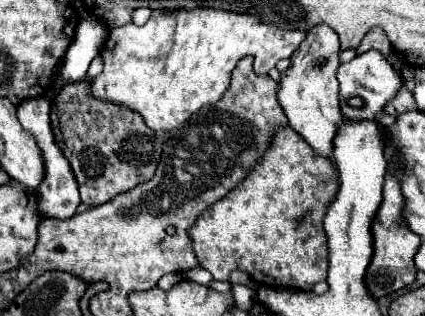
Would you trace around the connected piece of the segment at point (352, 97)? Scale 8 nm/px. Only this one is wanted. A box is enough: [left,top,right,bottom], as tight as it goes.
[337,50,403,120]

